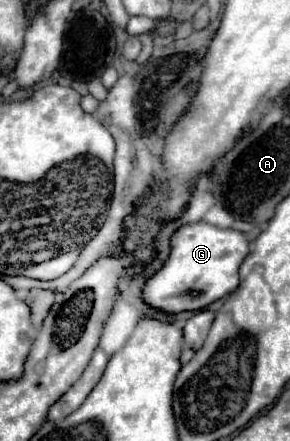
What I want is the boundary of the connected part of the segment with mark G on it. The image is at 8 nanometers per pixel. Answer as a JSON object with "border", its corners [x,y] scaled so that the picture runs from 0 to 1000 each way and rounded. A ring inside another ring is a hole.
{"border":[[[676,503],[676,508],[641,508],[628,512],[600,540],[593,540],[593,576],[579,594],[566,599],[559,612],[545,612],[497,649],[497,680],[586,712],[614,712],[634,703],[697,703],[717,689],[745,685],[752,676],[772,676],[779,667],[807,662],[821,653],[821,608],[834,590],[862,576],[862,553],[848,535],[821,522],[772,522],[752,512],[731,512],[717,503]]]}

